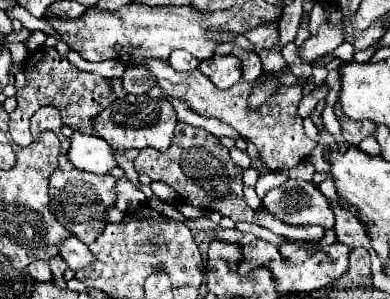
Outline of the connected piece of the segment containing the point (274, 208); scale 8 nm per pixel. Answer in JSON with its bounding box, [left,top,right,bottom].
[265,179,335,229]

